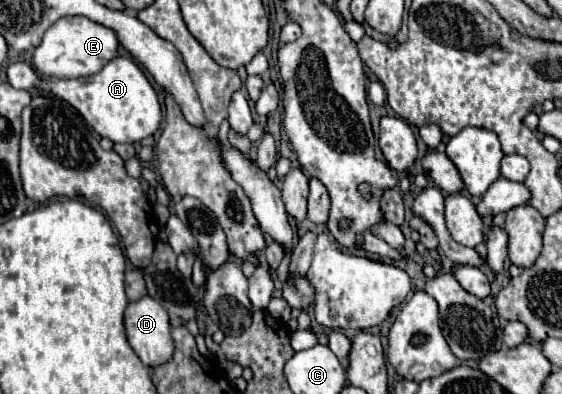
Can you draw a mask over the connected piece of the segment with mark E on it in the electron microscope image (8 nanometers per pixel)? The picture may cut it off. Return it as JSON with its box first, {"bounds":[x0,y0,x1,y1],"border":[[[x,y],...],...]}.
{"bounds":[34,16,118,78],"border":[[[64,16],[46,30],[40,46],[34,50],[34,68],[46,78],[88,78],[100,72],[116,54],[118,36],[114,30],[84,16]]]}

